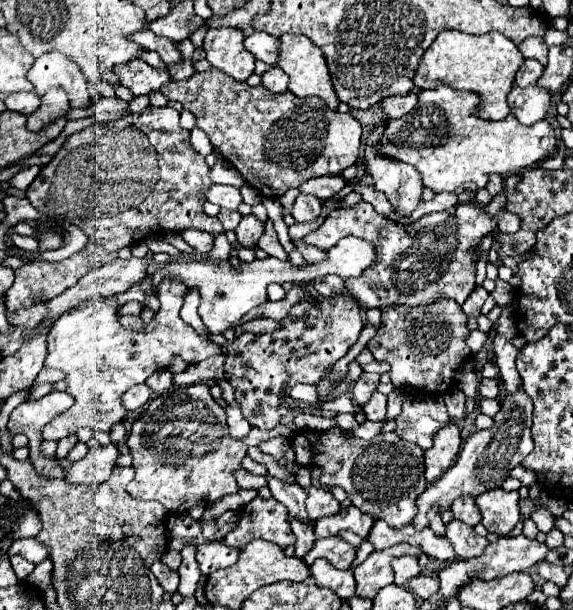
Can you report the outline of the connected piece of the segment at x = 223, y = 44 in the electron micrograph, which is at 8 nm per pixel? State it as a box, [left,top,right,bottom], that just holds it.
[203,29,255,81]

